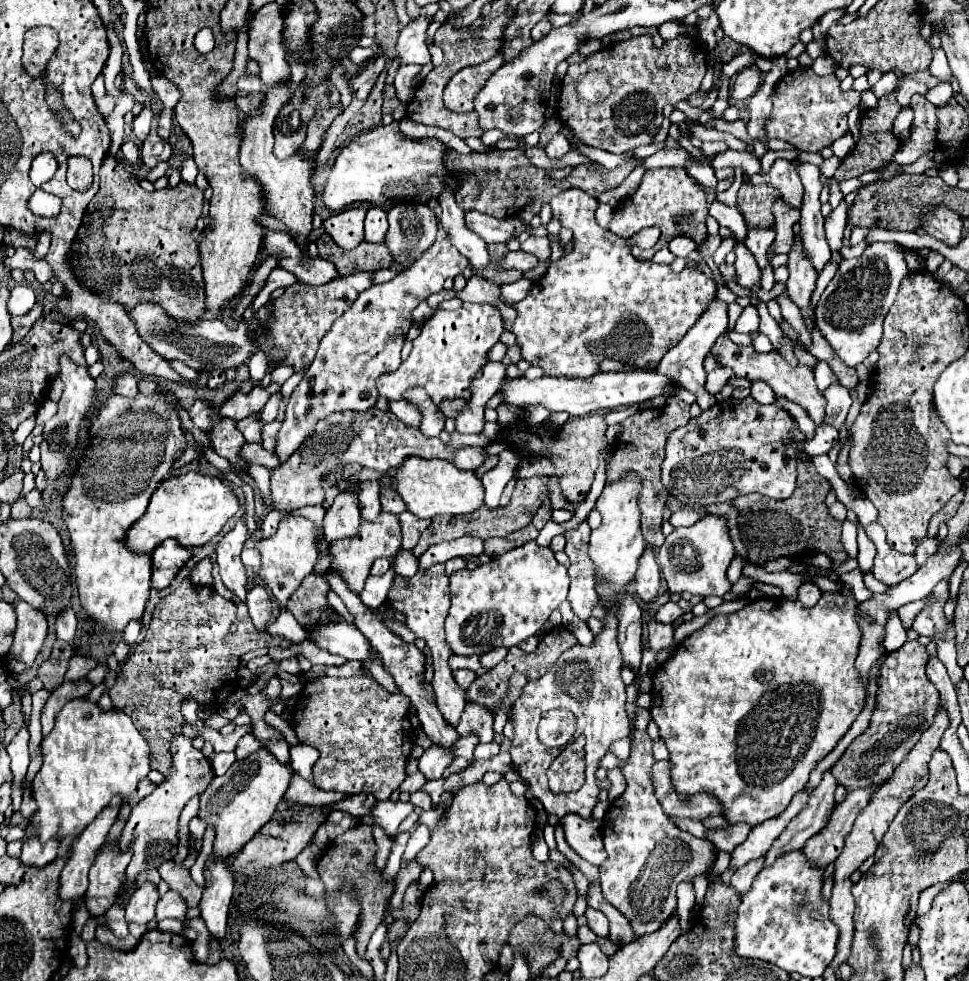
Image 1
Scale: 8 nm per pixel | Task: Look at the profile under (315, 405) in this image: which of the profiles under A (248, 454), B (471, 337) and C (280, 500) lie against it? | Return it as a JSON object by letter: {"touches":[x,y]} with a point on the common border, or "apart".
{"A":{"touches":[276,457]},"B":{"touches":[384,374]},"C":{"touches":[320,421]}}

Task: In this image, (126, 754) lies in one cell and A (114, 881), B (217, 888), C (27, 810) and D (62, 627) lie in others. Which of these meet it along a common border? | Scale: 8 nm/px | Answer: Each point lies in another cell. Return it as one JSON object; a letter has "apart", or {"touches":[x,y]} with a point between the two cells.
{"A":"apart","B":"apart","C":{"touches":[35,804]},"D":"apart"}

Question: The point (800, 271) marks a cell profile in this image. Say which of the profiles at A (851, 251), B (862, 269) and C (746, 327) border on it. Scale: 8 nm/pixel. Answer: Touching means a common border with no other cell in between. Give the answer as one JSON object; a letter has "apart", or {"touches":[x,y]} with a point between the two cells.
{"A":"apart","B":{"touches":[814,316]},"C":"apart"}

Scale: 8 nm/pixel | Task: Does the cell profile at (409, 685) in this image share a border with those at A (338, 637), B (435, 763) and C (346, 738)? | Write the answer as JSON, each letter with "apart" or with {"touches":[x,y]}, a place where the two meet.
{"A":{"touches":[364,635]},"B":{"touches":[441,747]},"C":{"touches":[407,696]}}

